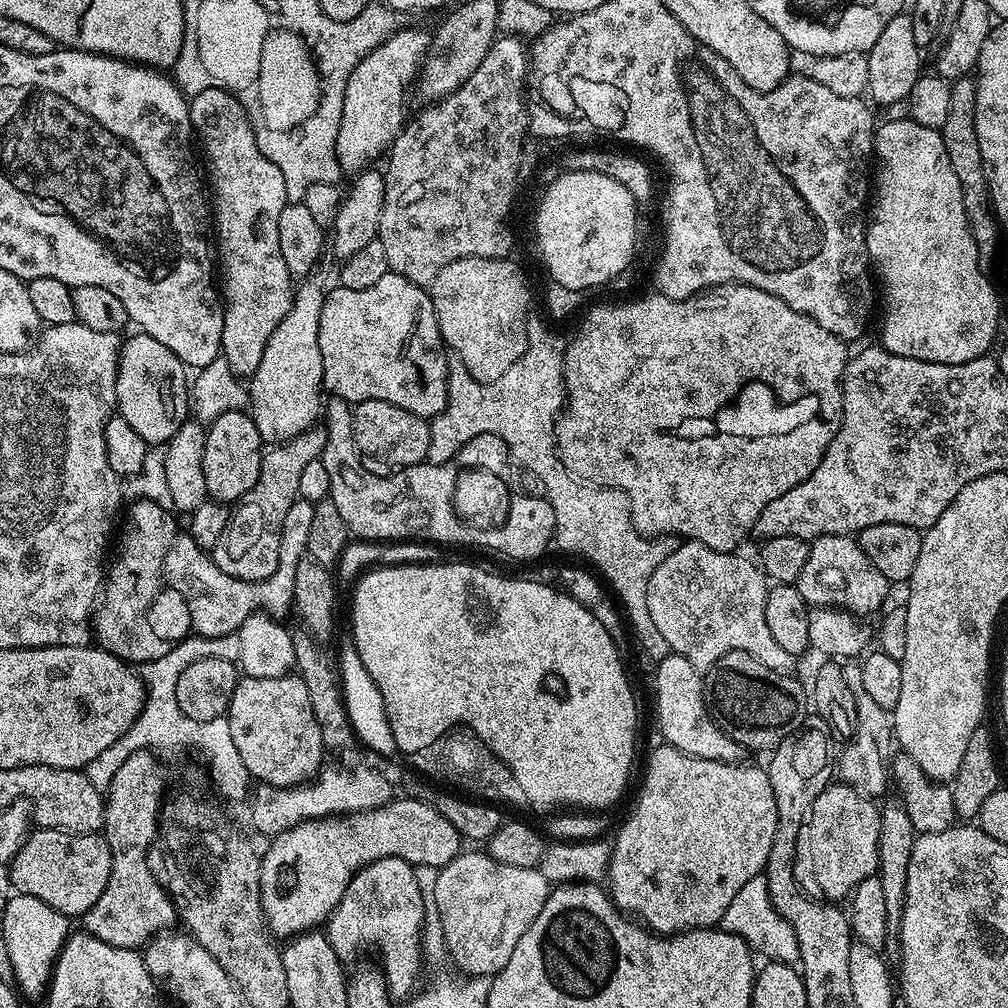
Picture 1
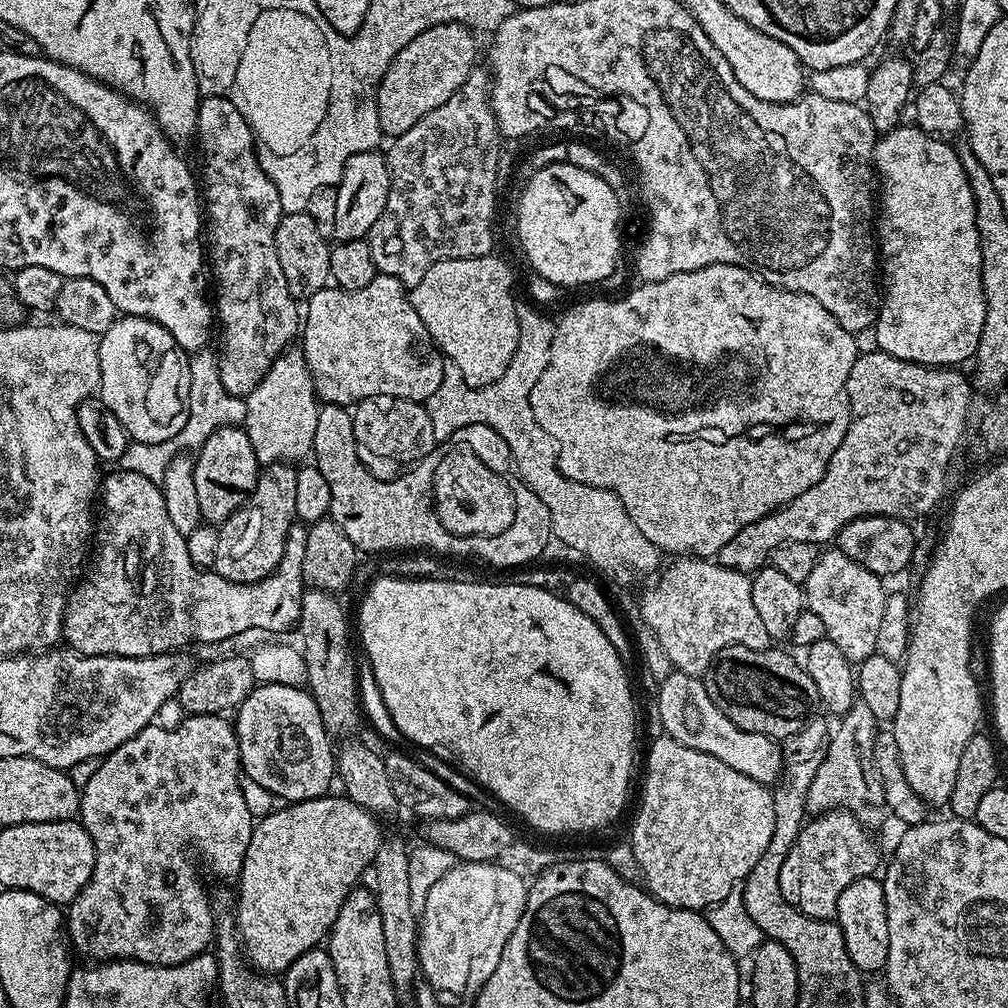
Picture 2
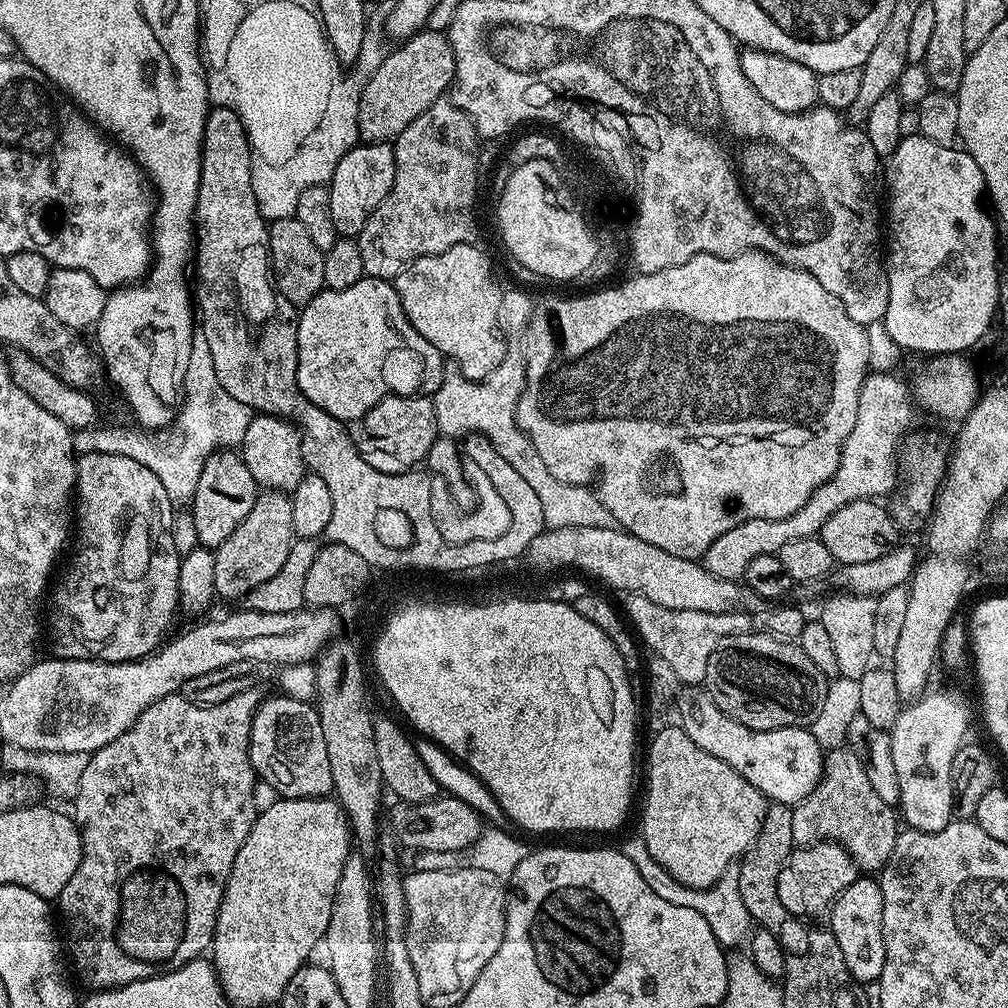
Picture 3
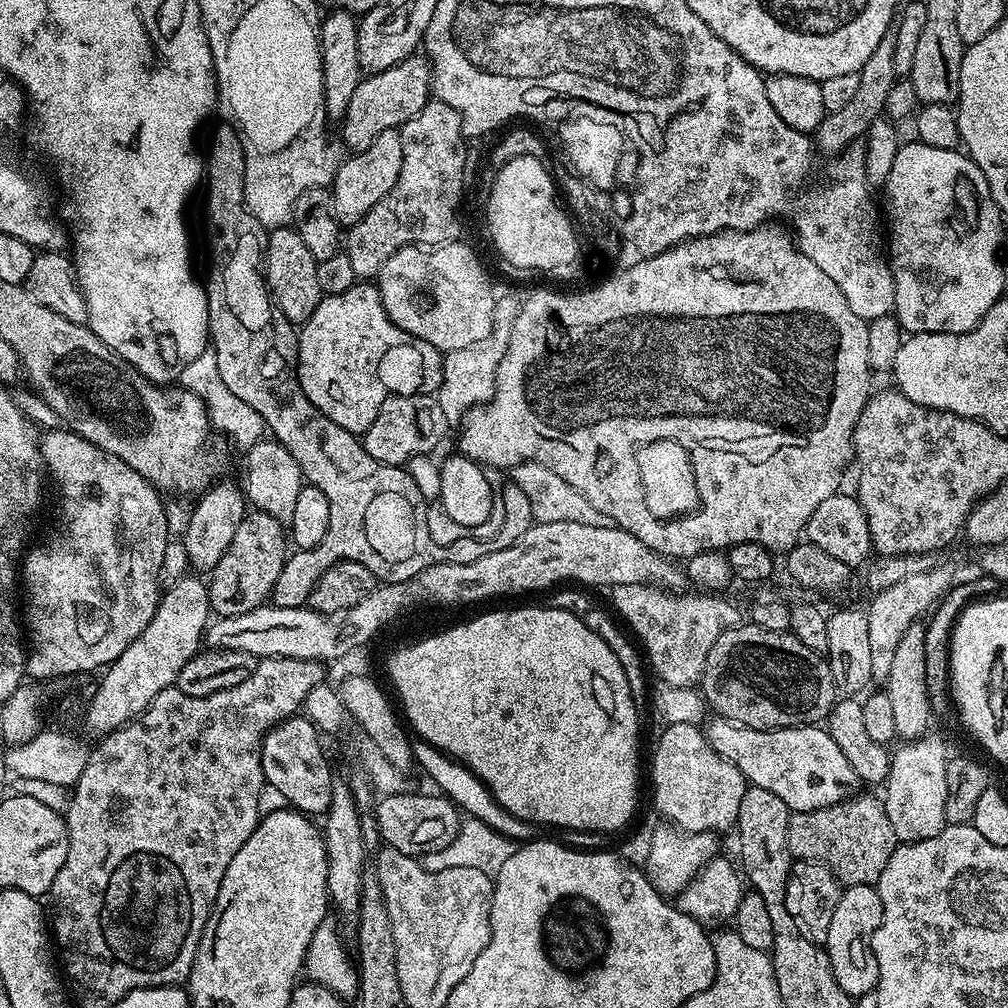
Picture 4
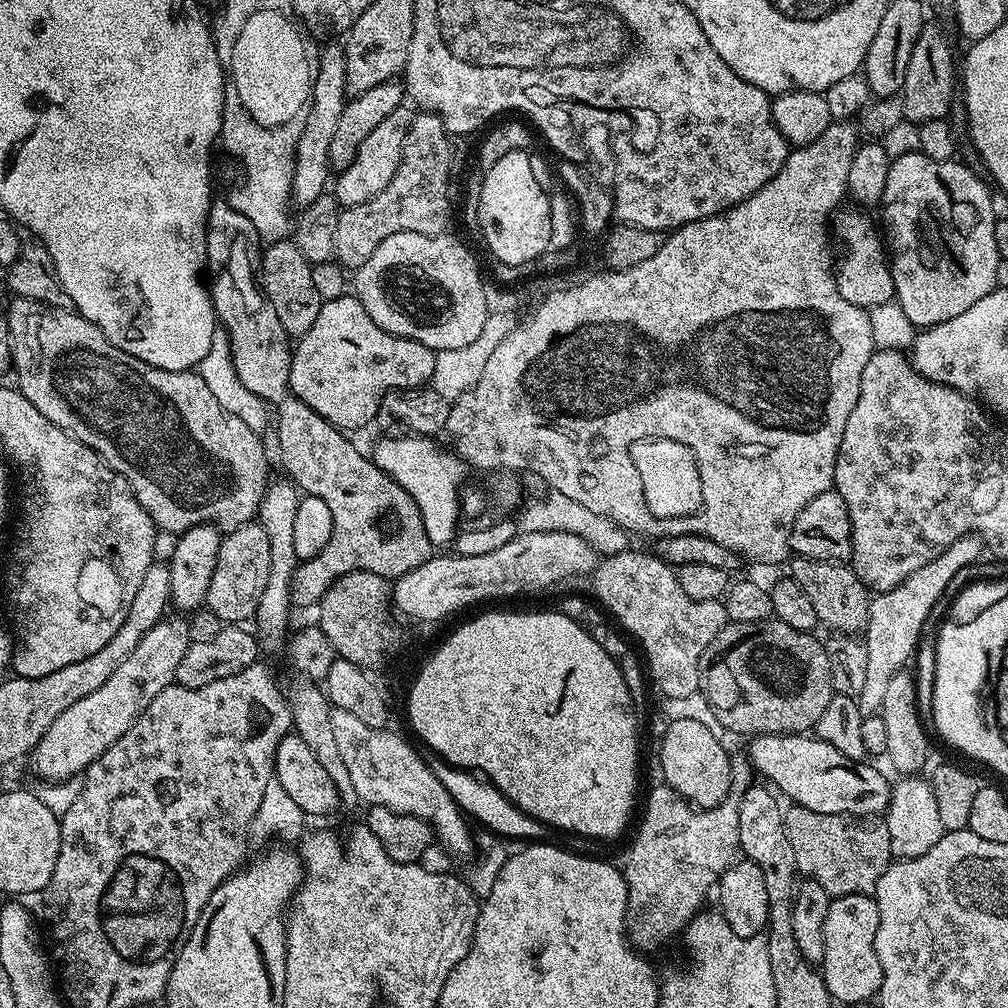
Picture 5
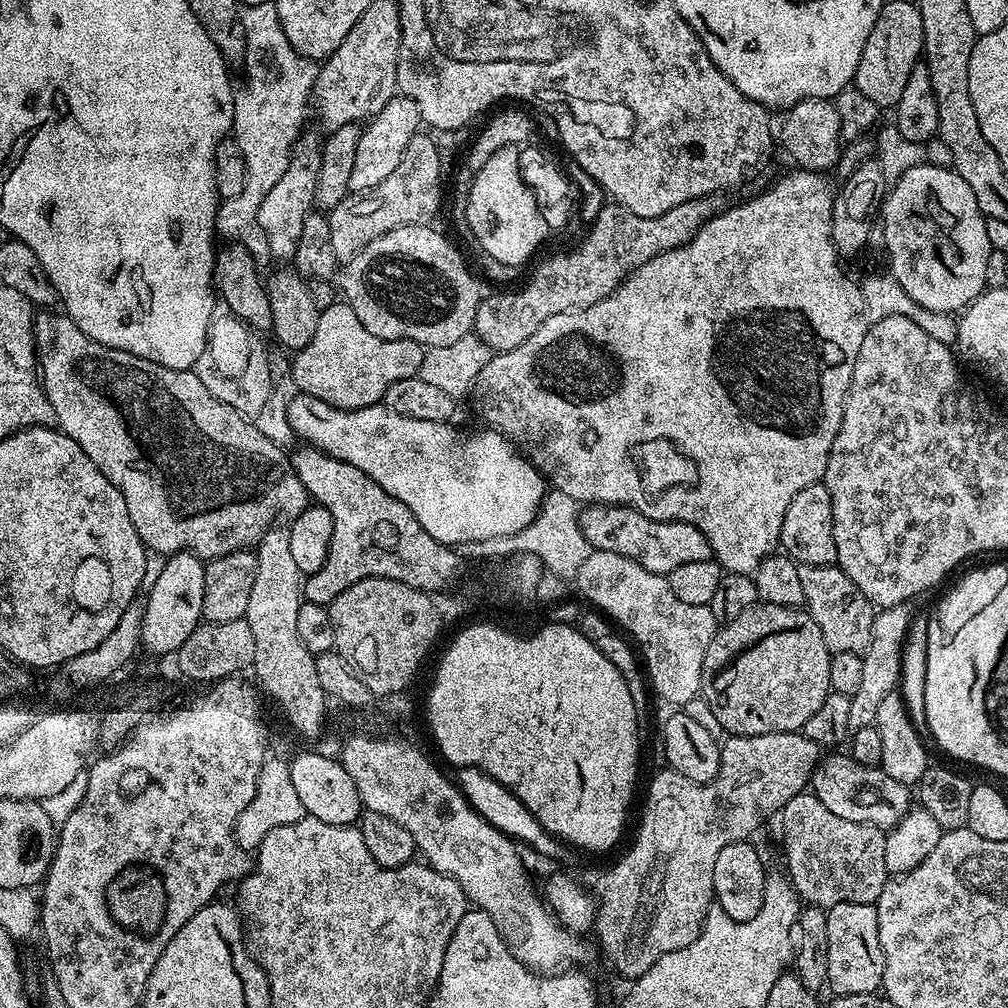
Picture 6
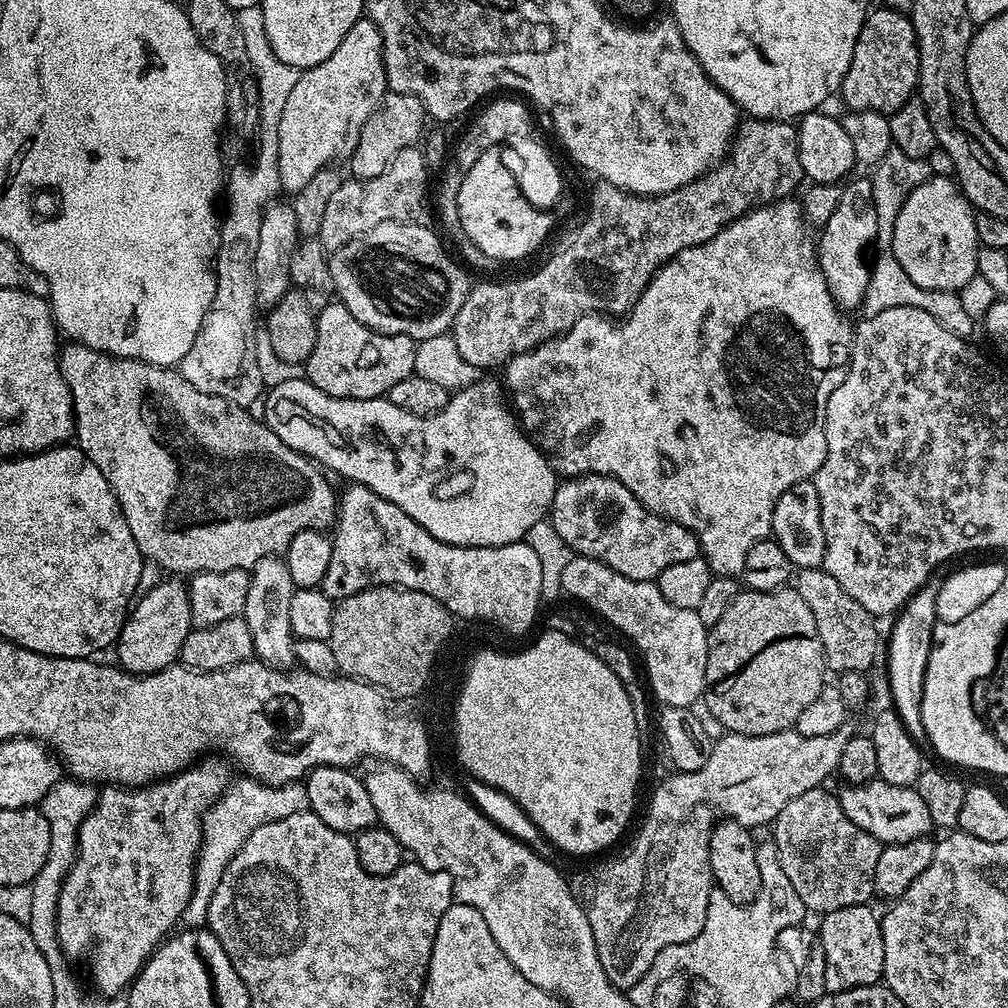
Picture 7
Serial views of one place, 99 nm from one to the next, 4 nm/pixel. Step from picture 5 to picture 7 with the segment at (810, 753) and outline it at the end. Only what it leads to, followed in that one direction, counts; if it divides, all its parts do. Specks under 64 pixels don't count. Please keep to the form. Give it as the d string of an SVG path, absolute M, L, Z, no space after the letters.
M877 778L867 784L844 786L844 789L839 790L838 797L846 818L850 818L854 826L866 830L866 834L880 841L881 845L910 842L920 836L928 836L933 831L930 810L926 810L926 802L922 802L915 787L894 786Z

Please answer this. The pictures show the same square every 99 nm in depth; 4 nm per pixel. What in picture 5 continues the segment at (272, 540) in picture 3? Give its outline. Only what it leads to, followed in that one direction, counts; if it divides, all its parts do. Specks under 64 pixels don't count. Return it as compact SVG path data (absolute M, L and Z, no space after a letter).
M259 522L238 526L221 539L218 566L214 566L214 578L210 578L206 608L228 626L240 626L251 621L256 615L258 598L262 598L262 590L266 590L269 575L270 543L266 530Z

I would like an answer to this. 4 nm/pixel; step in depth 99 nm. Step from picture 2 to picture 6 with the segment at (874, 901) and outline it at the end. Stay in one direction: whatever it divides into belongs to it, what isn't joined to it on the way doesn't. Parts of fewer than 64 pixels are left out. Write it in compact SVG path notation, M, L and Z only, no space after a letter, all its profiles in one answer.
M846 902L827 909L827 987L838 996L876 992L884 983L884 955L878 942L878 914L875 904Z

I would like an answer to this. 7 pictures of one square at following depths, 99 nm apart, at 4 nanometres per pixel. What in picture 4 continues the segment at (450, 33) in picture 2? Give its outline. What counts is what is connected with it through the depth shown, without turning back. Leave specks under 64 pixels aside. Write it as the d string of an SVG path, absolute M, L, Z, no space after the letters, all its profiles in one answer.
M413 54L402 62L390 66L390 70L382 70L365 75L360 81L358 90L350 98L350 106L346 106L346 114L339 125L340 136L349 149L355 154L366 150L382 130L391 128L399 130L407 120L414 118L422 106L426 106L432 96L432 66L427 55Z

